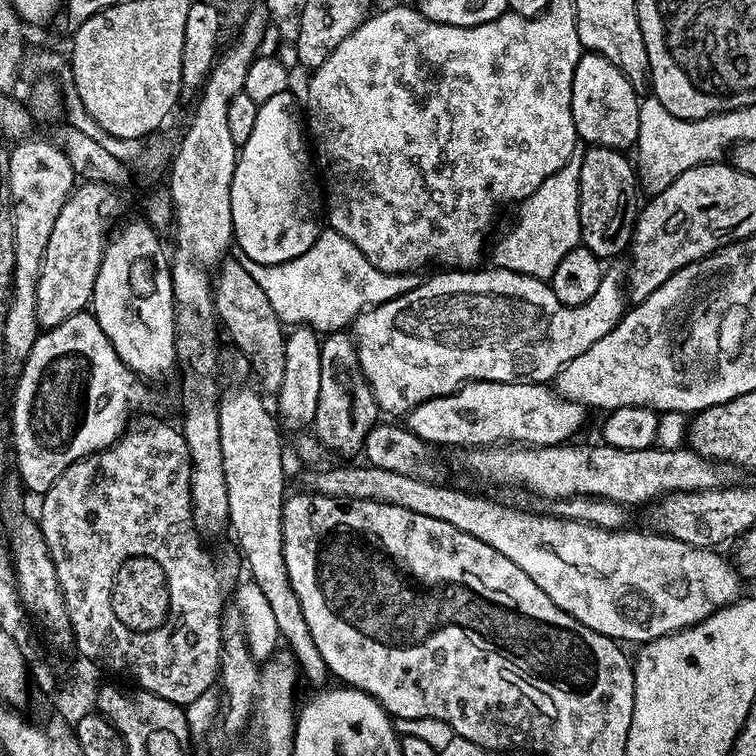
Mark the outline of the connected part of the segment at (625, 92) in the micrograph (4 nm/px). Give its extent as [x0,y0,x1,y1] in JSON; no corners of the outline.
[572,52,641,149]

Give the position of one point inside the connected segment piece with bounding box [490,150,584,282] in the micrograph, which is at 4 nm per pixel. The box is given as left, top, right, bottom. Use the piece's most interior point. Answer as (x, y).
(547, 227)

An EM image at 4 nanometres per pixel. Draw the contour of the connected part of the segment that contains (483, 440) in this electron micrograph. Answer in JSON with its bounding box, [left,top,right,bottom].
[406,380,584,450]

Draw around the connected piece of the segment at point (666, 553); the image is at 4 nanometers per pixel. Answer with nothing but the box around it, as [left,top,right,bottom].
[303,467,742,646]

